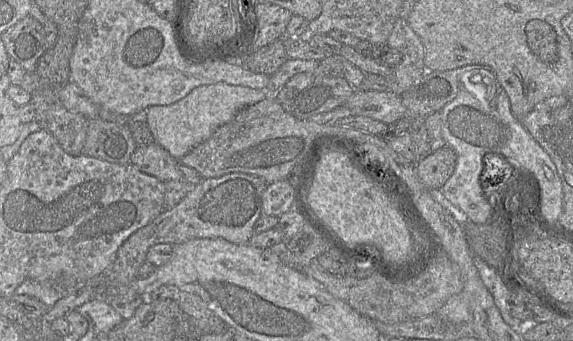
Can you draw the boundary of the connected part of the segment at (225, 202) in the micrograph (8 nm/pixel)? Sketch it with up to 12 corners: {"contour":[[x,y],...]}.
{"contour":[[204,178],[120,246],[103,272],[129,285],[148,250],[197,238],[249,243],[262,178]]}

